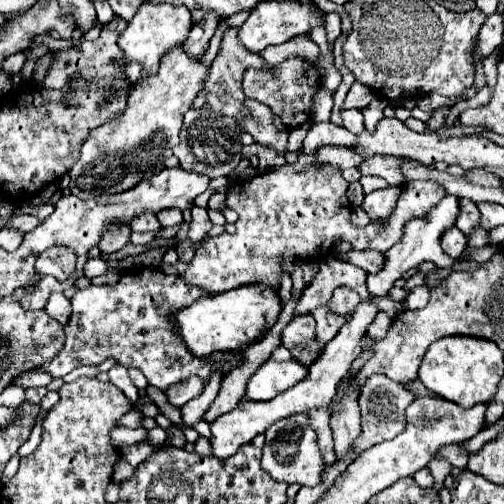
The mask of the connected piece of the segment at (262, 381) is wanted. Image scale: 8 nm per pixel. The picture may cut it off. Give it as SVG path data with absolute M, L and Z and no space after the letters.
M279 346L249 378L243 400L271 400L279 392L303 380L303 376L307 376L307 368L297 362L287 348Z

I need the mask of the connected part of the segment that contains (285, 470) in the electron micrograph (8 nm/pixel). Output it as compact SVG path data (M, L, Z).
M297 412L283 420L277 420L265 430L265 438L267 438L267 444L263 448L263 460L261 460L261 468L265 472L269 472L275 480L287 482L287 484L293 484L293 482L299 482L301 486L319 484L319 476L325 464L319 456L317 434L309 426L309 412Z

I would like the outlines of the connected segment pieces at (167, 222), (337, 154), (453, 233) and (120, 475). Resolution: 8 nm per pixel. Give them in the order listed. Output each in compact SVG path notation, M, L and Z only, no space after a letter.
M169 208L165 212L157 212L157 218L161 222L161 228L169 228L169 226L177 226L183 222L183 214L179 208Z
M321 146L315 152L315 160L317 160L317 166L331 164L331 166L345 170L345 168L357 168L359 160L363 160L363 156L359 156L357 152L351 152L351 148L343 148L343 146Z
M451 226L451 228L447 228L441 246L443 246L443 252L447 256L451 256L453 260L457 260L463 254L465 246L467 246L467 238L463 236L463 232L459 232L455 226Z
M123 458L119 460L119 464L115 464L115 474L113 474L113 482L117 482L117 484L121 484L121 482L125 482L125 480L129 480L131 476L129 476L129 472L131 472L133 468L131 468L131 464L129 462L125 462Z

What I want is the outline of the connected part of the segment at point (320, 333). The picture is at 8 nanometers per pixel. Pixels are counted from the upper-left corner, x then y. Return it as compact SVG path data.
M327 306L315 310L313 318L317 322L317 332L315 332L317 346L325 346L329 340L333 340L335 334L339 332L339 328L345 324L345 318L327 312Z

